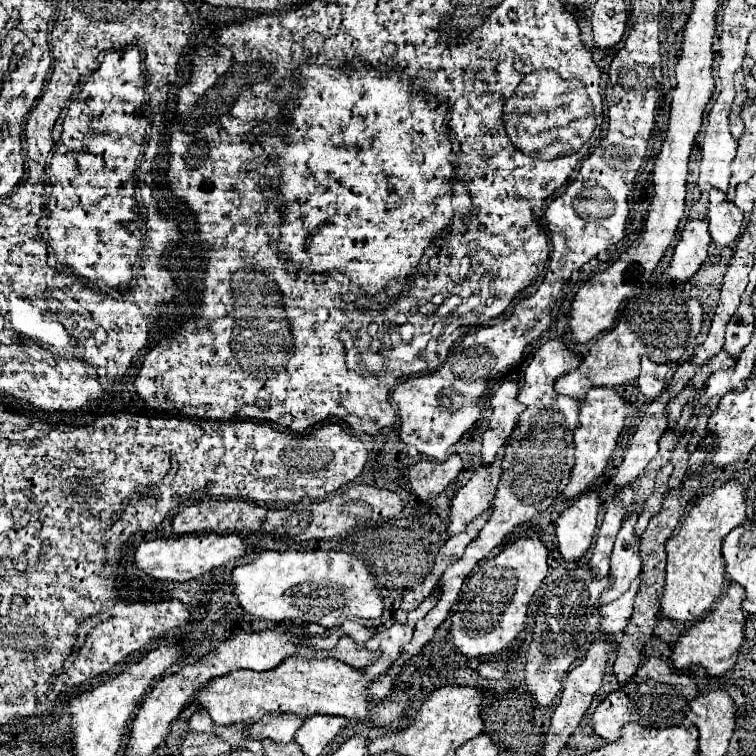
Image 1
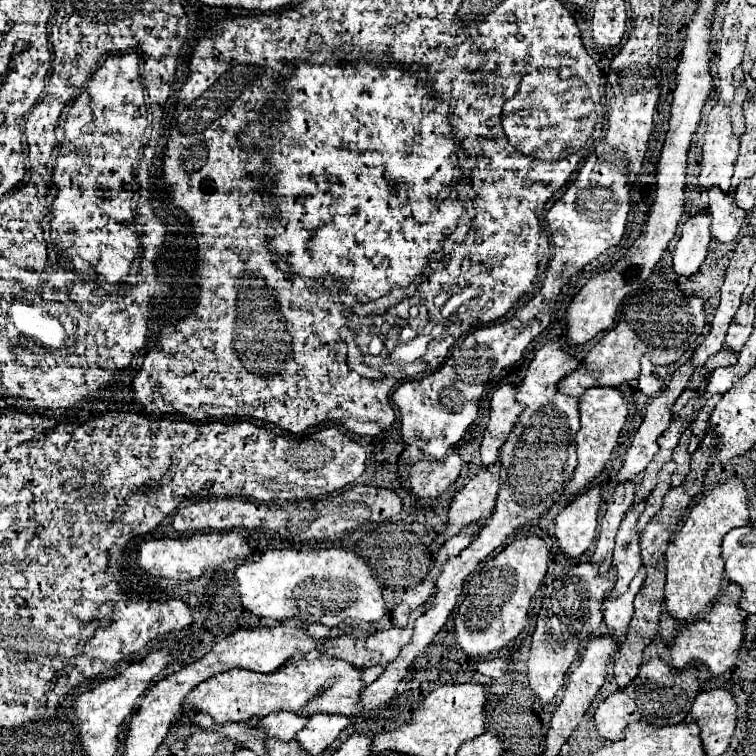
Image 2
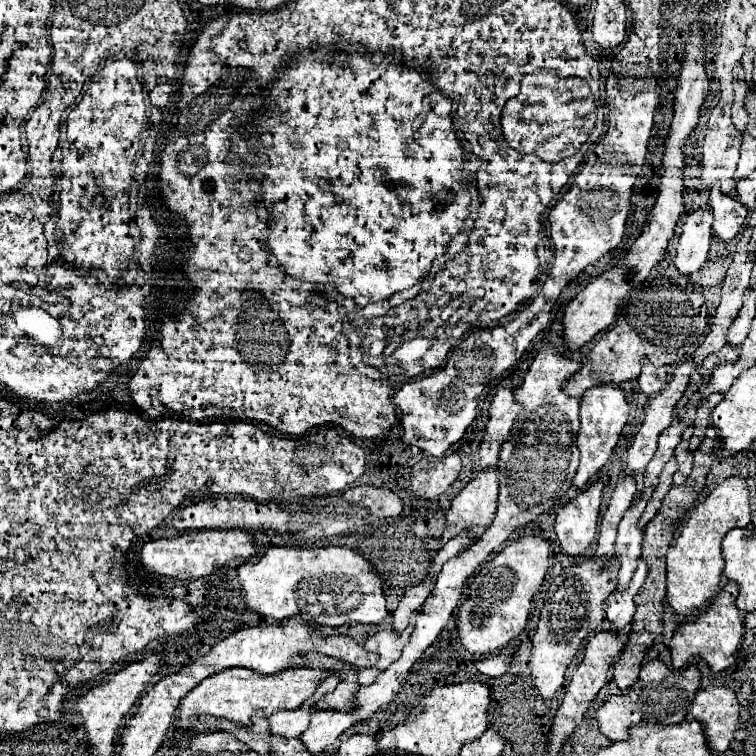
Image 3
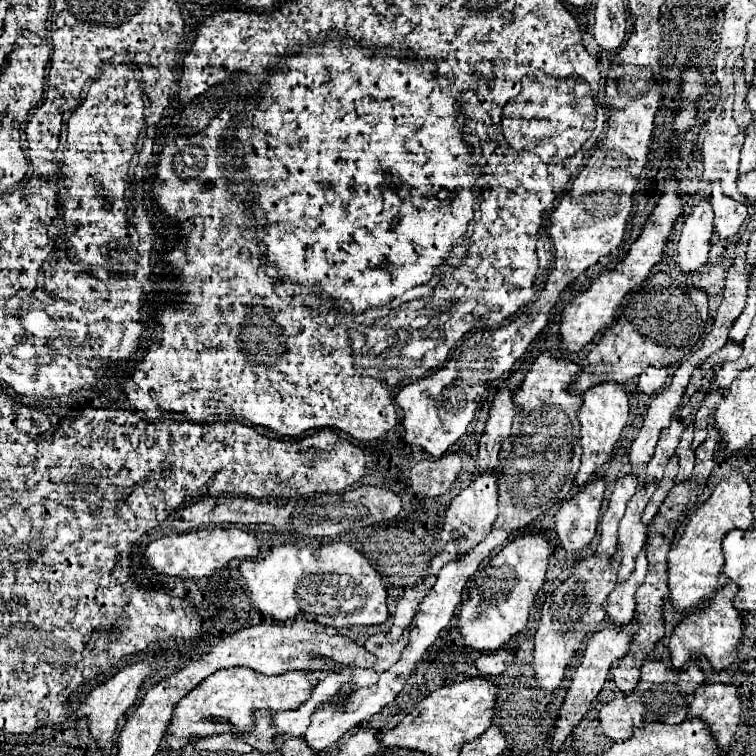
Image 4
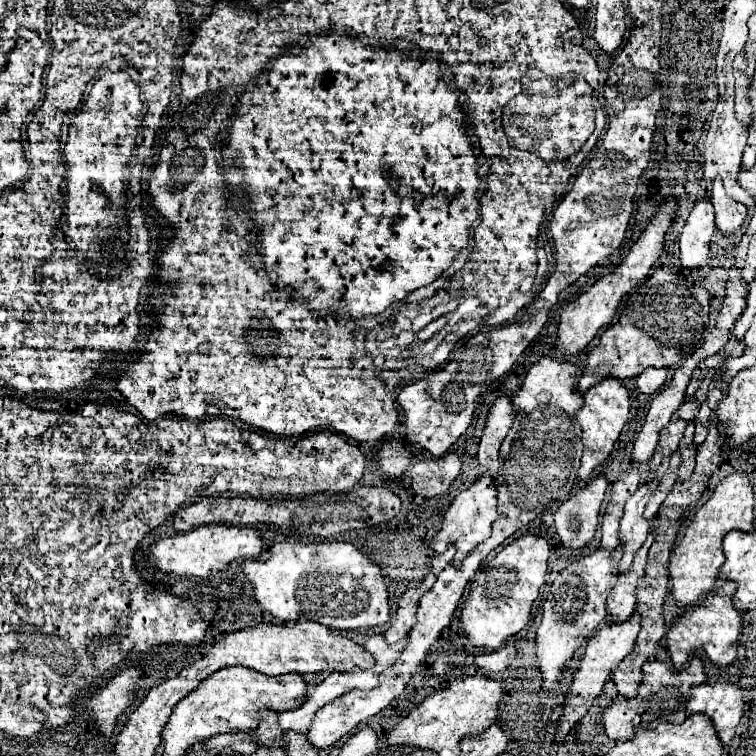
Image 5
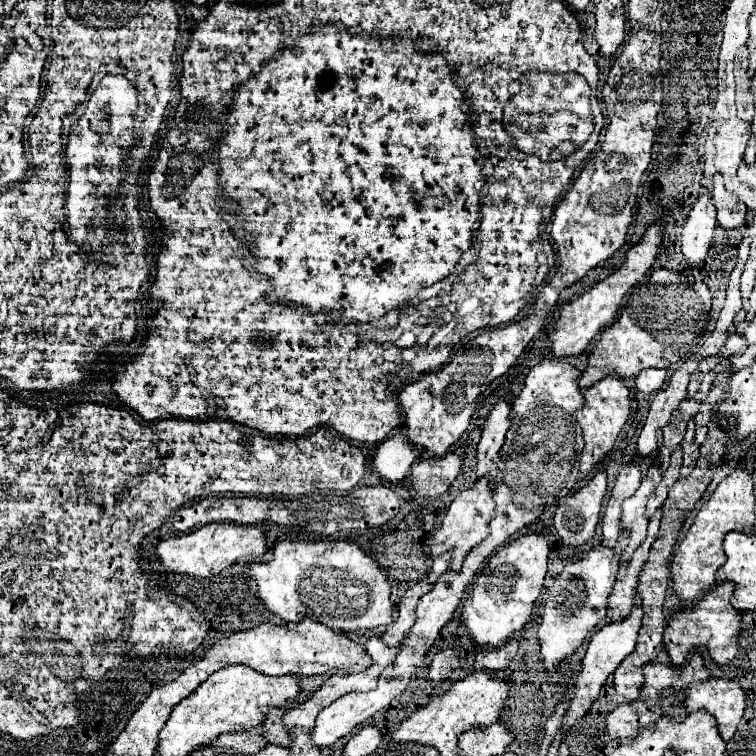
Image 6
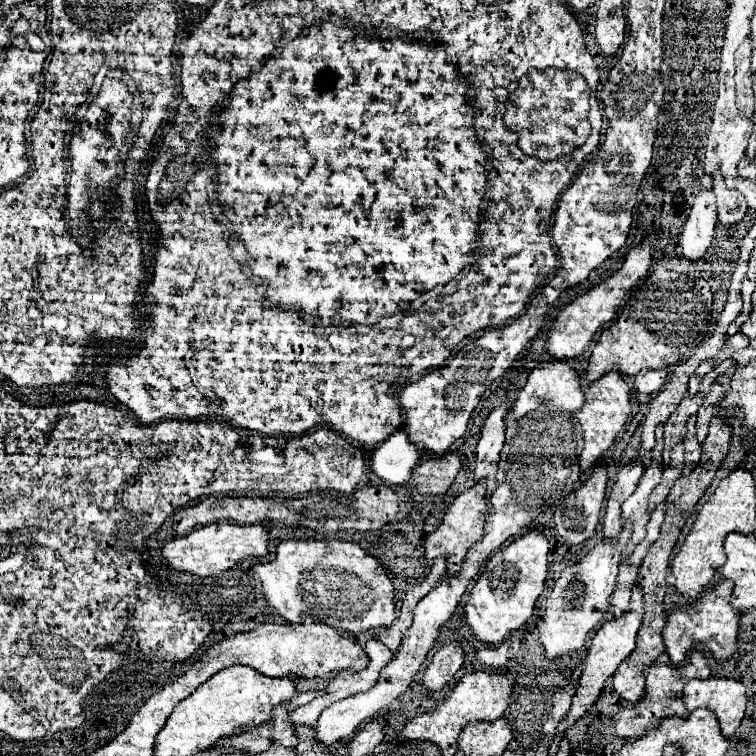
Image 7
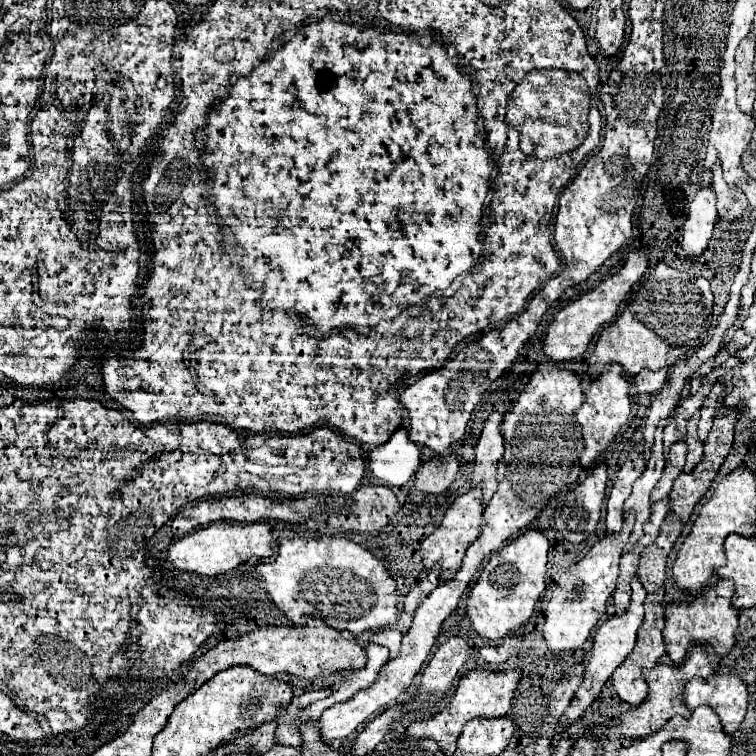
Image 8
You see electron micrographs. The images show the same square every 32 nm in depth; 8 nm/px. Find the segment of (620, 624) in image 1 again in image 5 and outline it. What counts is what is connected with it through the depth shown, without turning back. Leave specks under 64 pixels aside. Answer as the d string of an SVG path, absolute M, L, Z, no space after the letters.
M656 520L650 522L650 534L648 534L648 540L644 542L644 546L636 552L634 556L634 566L632 566L632 572L626 574L620 574L618 576L618 582L614 584L608 600L606 600L606 610L610 614L610 622L614 624L620 624L624 620L630 620L630 614L632 610L636 608L636 586L638 582L642 580L644 576L644 566L646 566L646 556L648 556L648 548L652 544L652 528L656 526Z

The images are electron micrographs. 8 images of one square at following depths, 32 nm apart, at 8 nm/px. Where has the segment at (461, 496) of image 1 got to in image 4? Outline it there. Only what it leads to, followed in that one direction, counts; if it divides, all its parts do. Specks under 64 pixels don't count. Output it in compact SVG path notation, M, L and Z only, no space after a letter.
M484 472L480 474L468 488L464 488L450 504L448 512L446 512L446 518L444 518L444 530L440 534L440 542L438 542L438 548L442 550L442 546L448 542L448 540L456 540L462 536L460 540L460 550L458 554L464 554L468 552L470 548L474 548L478 542L482 542L492 526L492 522L496 520L498 516L498 506L496 506L496 500L498 500L498 478L496 478L496 472Z

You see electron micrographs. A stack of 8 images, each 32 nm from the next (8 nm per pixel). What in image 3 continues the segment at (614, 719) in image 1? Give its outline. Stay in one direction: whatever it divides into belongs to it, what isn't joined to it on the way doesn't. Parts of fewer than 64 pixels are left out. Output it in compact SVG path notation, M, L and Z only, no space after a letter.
M622 694L610 696L596 712L600 732L612 742L624 740L622 734Z

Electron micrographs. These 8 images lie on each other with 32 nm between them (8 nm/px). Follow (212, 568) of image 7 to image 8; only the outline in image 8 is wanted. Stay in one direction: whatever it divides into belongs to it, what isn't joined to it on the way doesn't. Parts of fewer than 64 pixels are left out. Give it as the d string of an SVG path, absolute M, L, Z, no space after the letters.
M214 522L200 532L174 540L172 548L168 548L168 560L172 560L174 568L196 572L202 576L218 576L222 572L234 570L238 564L246 562L248 558L266 558L270 556L270 526L268 524L226 524Z

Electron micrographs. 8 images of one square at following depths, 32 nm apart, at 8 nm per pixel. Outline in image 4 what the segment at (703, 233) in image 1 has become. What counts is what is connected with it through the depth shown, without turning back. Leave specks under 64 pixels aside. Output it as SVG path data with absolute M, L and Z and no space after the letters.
M702 202L692 208L682 226L678 240L678 266L682 272L694 272L708 260L712 238L712 206Z

